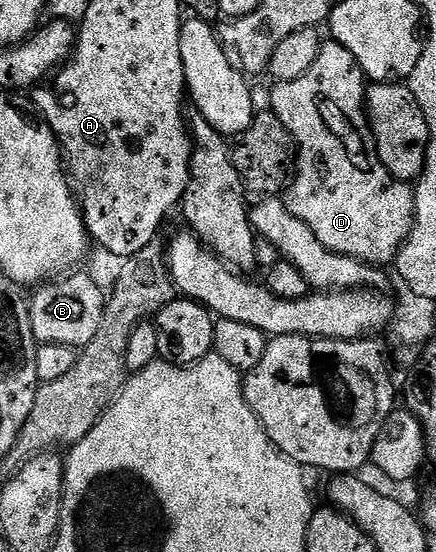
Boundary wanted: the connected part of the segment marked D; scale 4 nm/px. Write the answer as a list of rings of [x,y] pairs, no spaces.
[[[335,41],[322,42],[319,57],[315,57],[315,65],[311,65],[311,69],[307,69],[307,73],[303,73],[303,77],[299,77],[290,83],[282,83],[274,86],[274,88],[271,110],[273,114],[279,117],[279,121],[283,121],[283,125],[289,130],[290,135],[293,136],[293,142],[296,144],[295,174],[292,176],[291,182],[288,184],[287,194],[283,199],[285,206],[289,208],[292,215],[302,219],[302,221],[312,229],[315,233],[315,237],[329,251],[334,251],[340,255],[346,255],[352,259],[359,259],[362,263],[370,265],[385,265],[381,263],[392,264],[394,260],[396,260],[397,255],[401,252],[401,247],[407,240],[409,240],[409,234],[413,228],[415,191],[410,184],[400,183],[399,180],[393,177],[390,171],[386,171],[385,168],[380,166],[377,162],[377,152],[371,146],[370,136],[367,134],[366,128],[363,126],[362,115],[365,112],[367,80],[364,73],[361,71],[361,67],[357,64],[357,58],[355,58],[346,47],[339,45]]]

